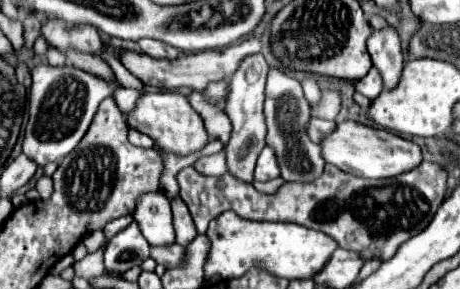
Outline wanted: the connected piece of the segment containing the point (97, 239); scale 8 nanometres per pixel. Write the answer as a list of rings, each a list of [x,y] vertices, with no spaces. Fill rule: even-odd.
[[[95,231],[95,233],[91,233],[91,235],[85,237],[87,253],[95,253],[103,243],[105,243],[105,235],[103,235],[103,231]]]

